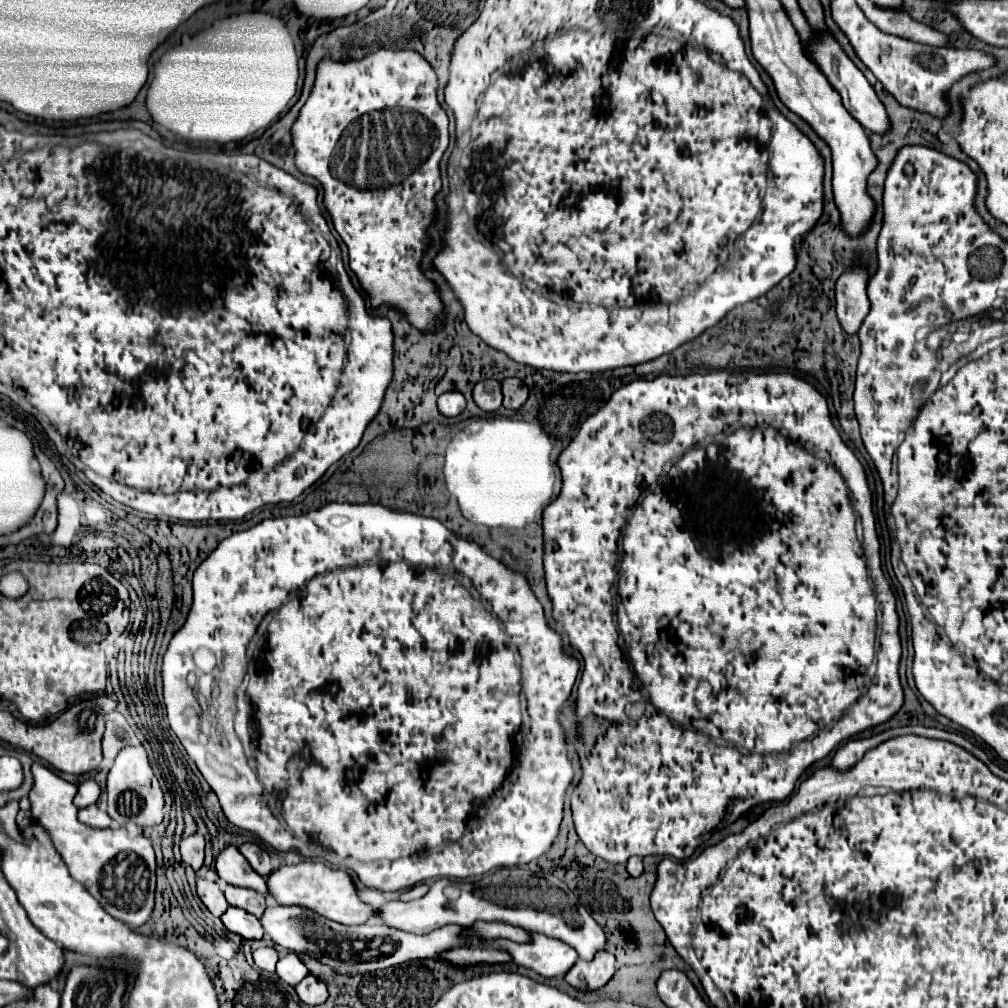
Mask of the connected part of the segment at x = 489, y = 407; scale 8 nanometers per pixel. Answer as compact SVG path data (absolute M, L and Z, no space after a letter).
M487 378L475 384L473 388L475 404L485 412L495 412L501 406L501 382Z

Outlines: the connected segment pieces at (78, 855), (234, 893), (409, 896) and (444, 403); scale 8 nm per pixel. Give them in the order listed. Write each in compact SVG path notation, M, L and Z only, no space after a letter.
M41 764L31 766L33 788L29 792L33 818L43 824L53 836L55 848L61 850L71 876L81 882L87 892L109 912L113 918L125 922L131 928L145 924L153 910L155 894L155 854L145 836L131 838L125 828L91 828L77 820L77 808L73 798L77 786L59 778Z
M227 884L225 886L225 898L231 906L237 906L237 908L243 908L247 912L251 912L253 916L261 918L261 912L265 910L265 896L251 890L251 888L239 888L239 886L231 886Z
M423 882L423 884L417 884L417 886L409 888L407 892L403 892L403 894L401 894L401 900L403 900L403 902L407 902L407 900L417 900L417 898L425 896L427 892L429 892L429 884Z
M445 392L439 400L437 400L437 406L439 406L439 412L445 414L445 416L457 416L465 410L465 396L461 392Z

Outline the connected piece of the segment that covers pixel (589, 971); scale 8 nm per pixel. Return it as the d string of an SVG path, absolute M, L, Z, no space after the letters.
M597 952L593 960L577 960L573 968L565 974L567 984L579 990L597 990L607 984L607 980L615 974L615 956L611 952Z

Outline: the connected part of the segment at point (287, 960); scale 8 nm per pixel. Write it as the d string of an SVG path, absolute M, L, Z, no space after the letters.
M283 952L277 962L277 976L285 980L291 986L297 986L305 976L309 974L309 968L301 962L301 958L295 952Z

